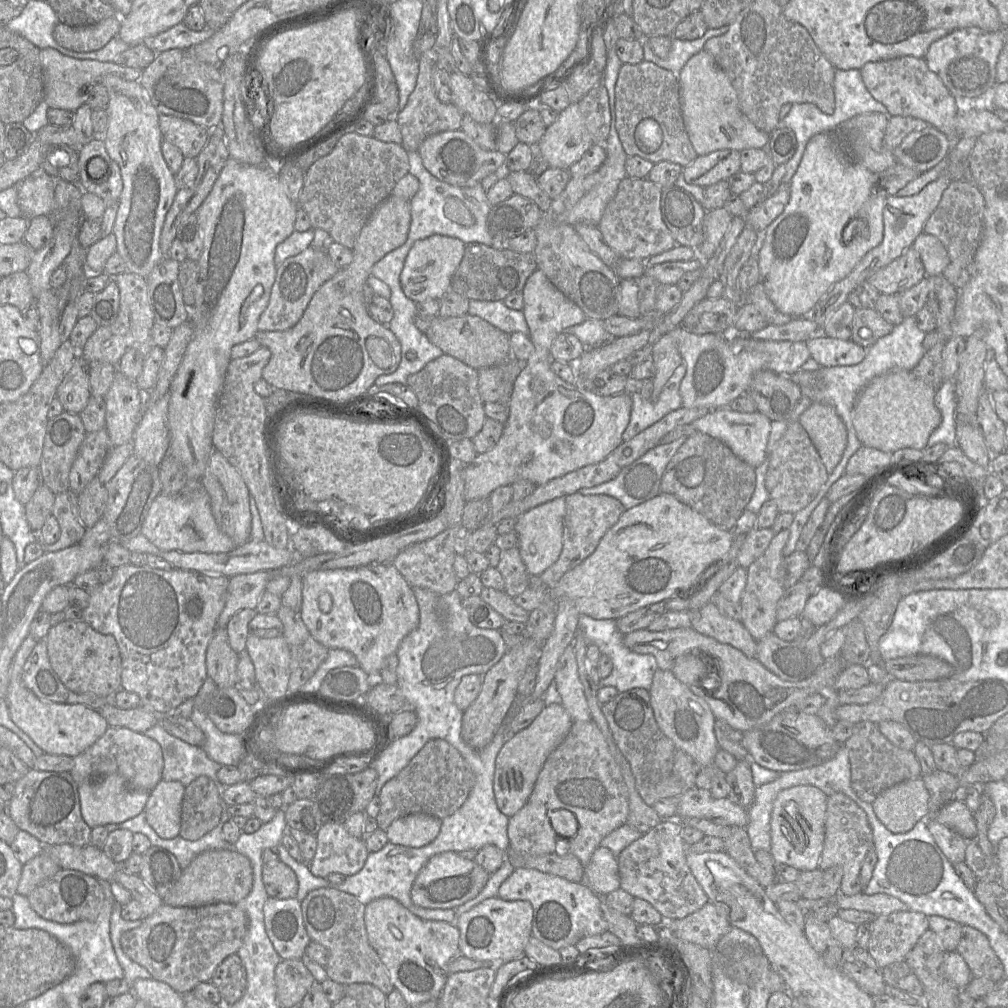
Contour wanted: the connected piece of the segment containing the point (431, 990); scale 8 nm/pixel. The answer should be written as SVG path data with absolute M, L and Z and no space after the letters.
M391 897L377 898L368 903L365 906L364 923L369 944L377 952L387 969L391 983L401 993L407 1004L414 1006L438 999L448 977L448 965L460 953L460 933L456 924L422 919Z

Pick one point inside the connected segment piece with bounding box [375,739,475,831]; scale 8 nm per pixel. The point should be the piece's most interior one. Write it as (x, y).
(437, 780)

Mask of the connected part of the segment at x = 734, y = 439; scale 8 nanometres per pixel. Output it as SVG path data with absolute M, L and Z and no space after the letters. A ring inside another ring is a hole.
M729 408L712 410L691 423L697 432L720 440L742 461L758 467L766 458L766 447L771 430L771 420L760 412L740 413Z

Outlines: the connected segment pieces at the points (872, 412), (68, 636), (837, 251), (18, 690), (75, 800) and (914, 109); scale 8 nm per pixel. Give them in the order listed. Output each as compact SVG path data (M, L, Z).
M892 370L875 377L859 393L852 421L862 446L893 453L903 448L924 450L931 433L941 423L934 403L936 389L909 370Z
M64 620L51 626L45 640L51 666L69 690L112 698L121 689L122 661L112 635L95 631L83 620Z
M819 133L812 136L803 153L803 157L792 177L790 183L790 198L783 212L765 229L761 234L761 246L758 251L758 264L760 282L764 285L766 294L771 302L781 313L792 317L809 316L822 295L836 282L848 276L866 253L878 246L884 236L883 209L885 206L887 193L876 186L876 174L868 170L865 166L854 160L846 151L843 140L833 133Z
M29 634L17 650L9 670L6 701L13 722L47 754L76 757L94 744L109 727L98 710L84 704L63 704L38 698L23 682L24 665L38 640Z
M31 768L14 785L14 794L6 804L6 812L20 830L28 832L44 846L90 844L92 828L81 815L78 785L70 772L40 771Z
M901 56L897 58L867 62L860 69L863 82L870 94L888 110L889 116L910 116L931 125L944 133L952 142L958 137L956 133L957 106L955 98L949 92L939 76L931 71L924 58Z

